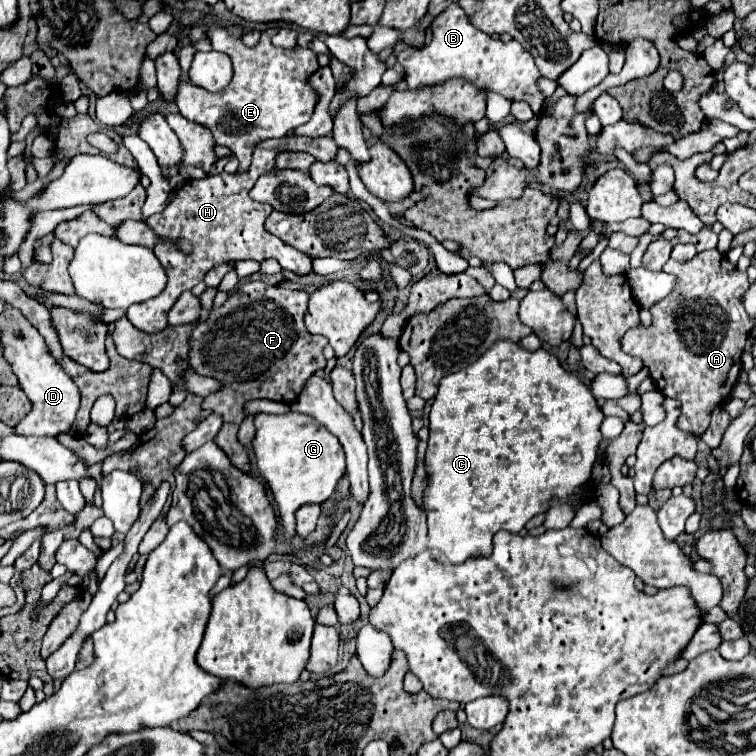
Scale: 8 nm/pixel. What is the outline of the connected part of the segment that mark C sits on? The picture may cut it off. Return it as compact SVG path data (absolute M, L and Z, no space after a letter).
M498 340L498 344L494 344L494 348L490 348L490 352L486 352L480 360L470 364L470 368L464 368L462 372L444 376L440 380L440 390L438 390L438 394L432 402L432 410L430 410L430 440L428 440L428 450L426 450L426 470L428 470L430 482L424 492L422 508L428 516L428 546L442 552L452 564L462 564L468 558L476 558L478 554L490 554L492 536L498 530L508 530L512 534L518 534L532 516L548 510L550 500L554 496L562 502L570 500L574 490L590 480L592 464L596 460L598 444L602 440L602 434L600 434L602 420L604 420L604 414L602 414L600 406L596 404L590 388L576 374L564 370L554 354L550 354L542 348L538 352L528 352L526 348L522 348L510 340Z

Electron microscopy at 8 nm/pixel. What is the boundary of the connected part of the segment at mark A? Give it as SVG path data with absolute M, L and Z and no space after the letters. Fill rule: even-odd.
M718 250L698 252L688 262L670 260L664 264L664 270L676 276L672 292L652 306L652 324L648 328L640 324L636 328L630 328L622 336L622 350L630 356L638 356L644 362L644 366L650 370L650 378L654 380L656 388L666 398L678 398L682 402L682 414L676 426L680 430L702 436L704 430L710 426L710 412L726 402L742 368L740 356L744 350L744 342L754 328L754 322L744 310L740 296L744 290L748 290L750 282L748 274L740 272L738 266L732 264L726 254L720 254Z

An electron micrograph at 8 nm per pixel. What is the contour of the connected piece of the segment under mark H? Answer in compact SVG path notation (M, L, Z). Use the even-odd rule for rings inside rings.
M258 148L248 172L242 174L220 172L216 176L206 176L202 180L190 180L174 192L172 202L166 206L162 214L154 214L148 218L148 226L154 232L158 232L158 236L168 238L168 242L162 242L154 248L156 258L160 260L160 264L164 264L164 270L168 274L168 284L162 296L156 296L146 304L136 304L126 312L126 318L134 328L138 328L144 334L162 332L168 326L168 312L176 304L180 294L184 290L192 290L198 282L204 280L206 272L224 262L232 260L262 262L266 258L274 258L280 262L284 270L290 270L298 276L306 276L312 272L308 256L302 256L302 252L298 252L296 248L288 248L288 244L266 232L264 220L272 212L270 204L254 202L248 196L256 180L264 174L270 174L276 168L274 160L280 152L282 148ZM176 238L190 240L194 244L194 252L190 256L182 256L178 248L174 248Z

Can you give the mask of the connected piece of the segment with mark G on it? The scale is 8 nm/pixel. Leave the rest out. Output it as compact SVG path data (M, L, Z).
M288 412L282 416L256 414L256 438L254 454L258 470L266 478L274 500L280 508L286 538L294 536L294 512L302 504L320 504L332 496L338 480L346 474L346 460L342 456L342 444L328 432L326 426L318 424L312 416Z

